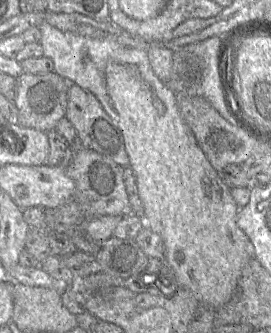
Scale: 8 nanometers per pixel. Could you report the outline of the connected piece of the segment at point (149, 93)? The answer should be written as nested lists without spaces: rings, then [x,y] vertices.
[[[48,23],[38,28],[43,55],[52,59],[54,72],[93,93],[120,129],[130,167],[137,179],[145,225],[162,238],[165,259],[175,274],[178,286],[189,289],[200,304],[208,304],[217,311],[232,298],[242,270],[255,258],[255,249],[237,224],[237,213],[241,208],[181,117],[176,94],[154,73],[146,46],[126,47],[112,37],[88,37],[65,32]]]

